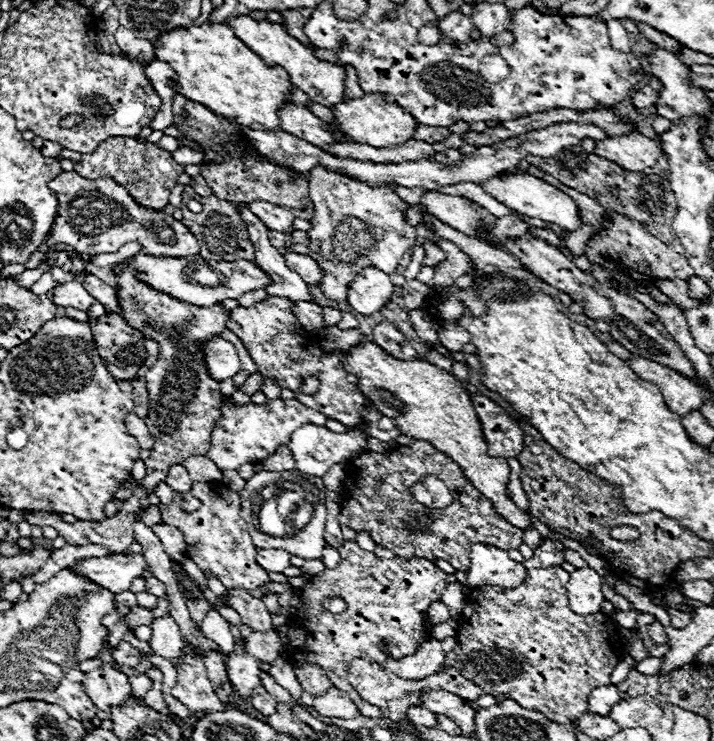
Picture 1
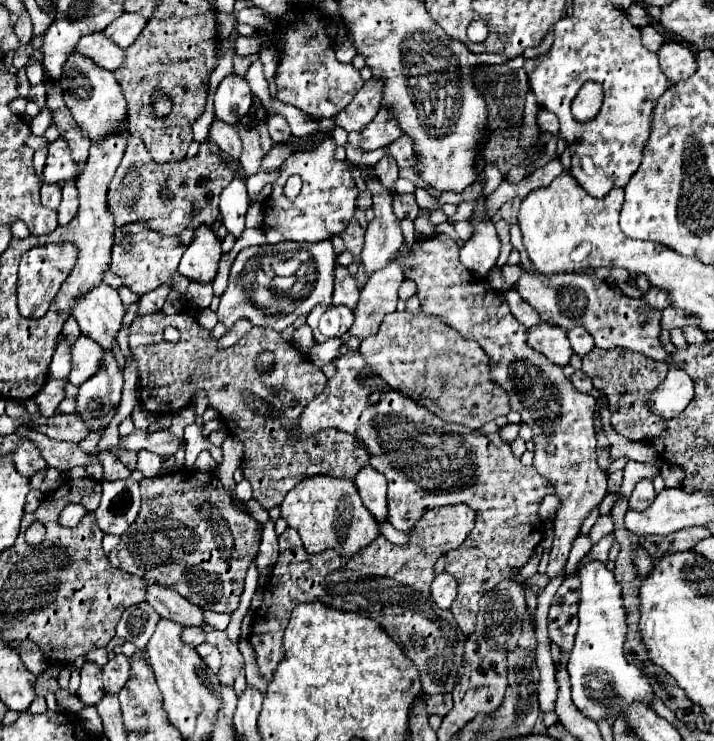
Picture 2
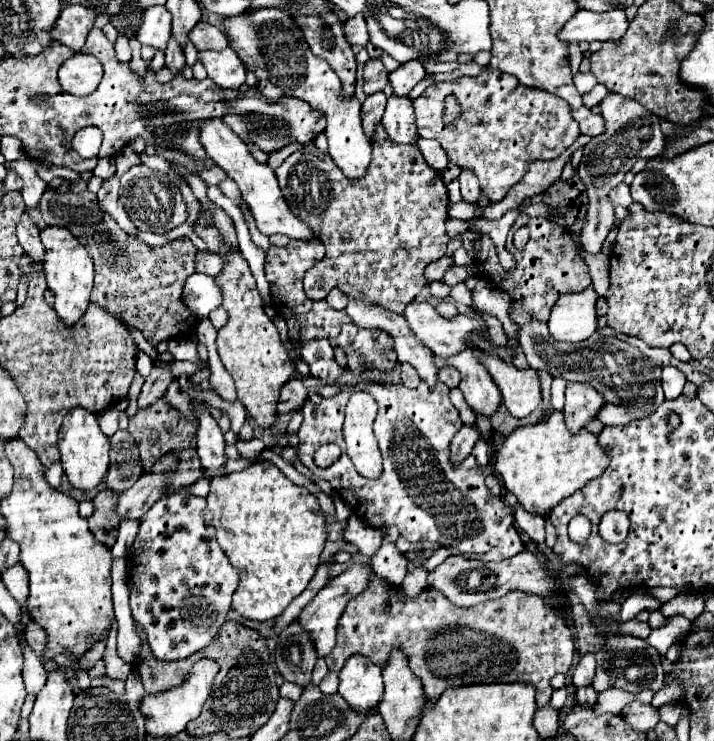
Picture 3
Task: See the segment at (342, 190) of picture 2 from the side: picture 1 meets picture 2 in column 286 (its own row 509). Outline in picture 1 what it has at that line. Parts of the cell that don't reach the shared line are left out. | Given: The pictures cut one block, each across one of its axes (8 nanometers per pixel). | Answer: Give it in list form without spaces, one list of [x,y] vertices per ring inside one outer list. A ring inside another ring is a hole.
[[[212,482],[212,484],[194,484],[192,488],[194,498],[202,502],[200,512],[194,512],[190,516],[182,514],[178,508],[180,496],[176,496],[170,504],[158,504],[162,524],[174,526],[184,532],[186,540],[186,556],[192,558],[198,568],[204,574],[216,576],[226,588],[244,588],[244,590],[254,590],[268,580],[268,572],[256,564],[256,546],[252,544],[252,538],[248,534],[248,524],[240,518],[240,494],[230,490],[222,482]]]

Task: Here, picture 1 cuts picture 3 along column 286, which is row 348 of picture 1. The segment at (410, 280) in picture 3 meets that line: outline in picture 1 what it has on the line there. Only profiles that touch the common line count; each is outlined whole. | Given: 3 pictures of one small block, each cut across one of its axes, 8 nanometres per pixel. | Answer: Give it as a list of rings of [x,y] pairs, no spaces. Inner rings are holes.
[[[128,266],[122,268],[122,272],[116,276],[116,282],[116,296],[122,308],[120,316],[128,326],[142,332],[144,338],[152,338],[158,344],[160,354],[160,360],[152,368],[154,380],[148,382],[148,396],[150,408],[162,422],[152,424],[150,432],[156,438],[156,448],[170,452],[152,452],[150,458],[144,460],[146,478],[142,480],[142,486],[154,490],[160,482],[164,482],[170,466],[180,464],[190,456],[206,456],[210,450],[212,428],[222,416],[220,404],[226,400],[226,396],[220,392],[220,382],[208,374],[202,344],[226,328],[230,312],[226,312],[222,304],[200,308],[196,304],[184,304],[164,292],[152,290],[144,280],[138,280],[134,270]]]

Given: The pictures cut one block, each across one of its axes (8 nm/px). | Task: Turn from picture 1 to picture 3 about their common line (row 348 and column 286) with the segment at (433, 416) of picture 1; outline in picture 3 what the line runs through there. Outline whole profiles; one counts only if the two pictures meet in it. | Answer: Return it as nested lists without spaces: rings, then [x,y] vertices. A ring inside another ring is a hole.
[[[228,248],[224,270],[222,274],[216,276],[216,282],[224,292],[222,306],[230,316],[228,324],[218,330],[220,360],[224,368],[230,372],[230,376],[234,378],[238,390],[238,402],[246,408],[250,418],[254,418],[254,422],[260,428],[272,428],[278,416],[276,404],[280,400],[280,388],[296,374],[294,360],[288,356],[288,350],[282,344],[276,326],[264,314],[262,298],[256,290],[254,276],[248,268],[248,262],[238,250]]]

